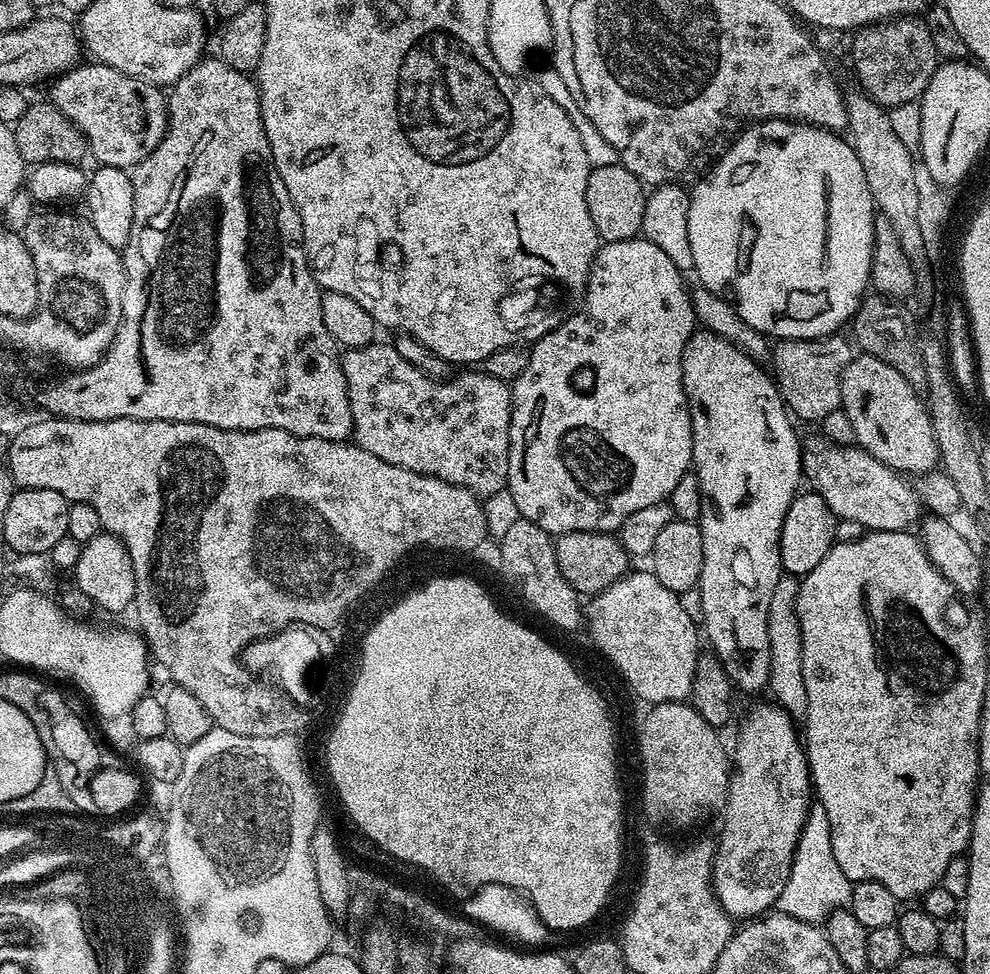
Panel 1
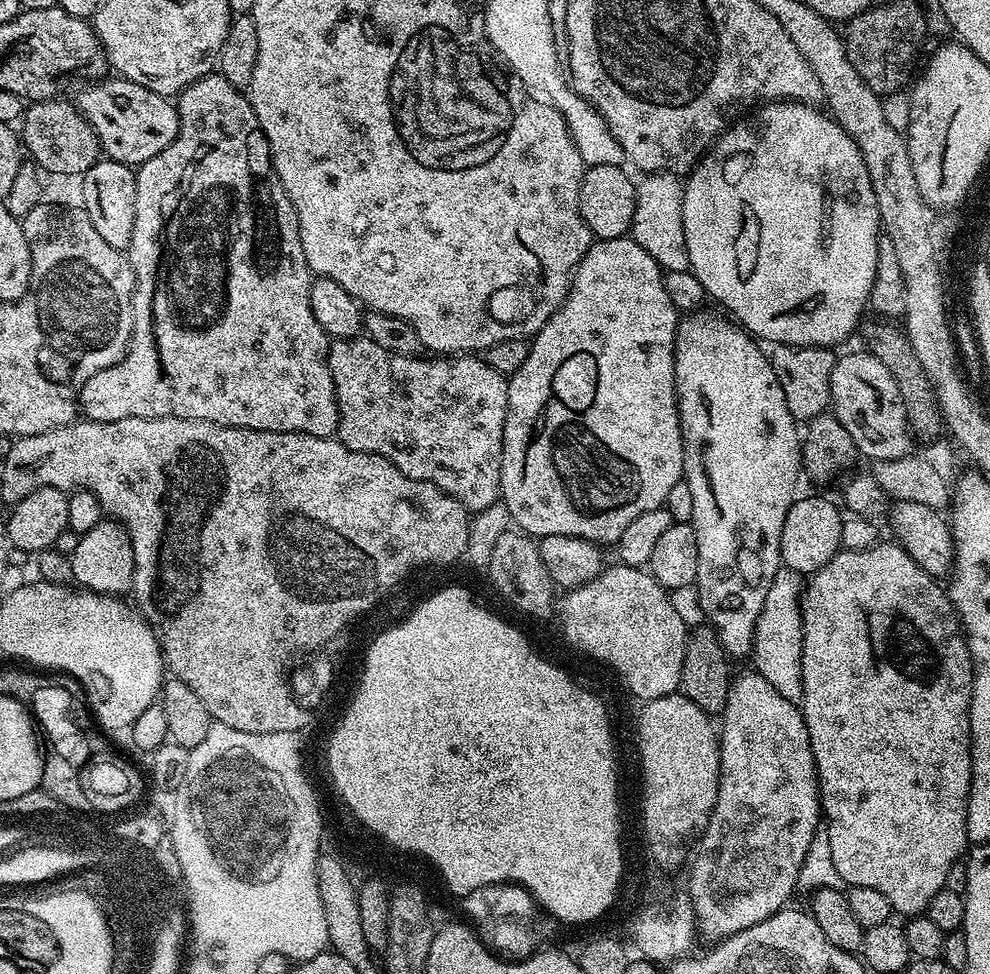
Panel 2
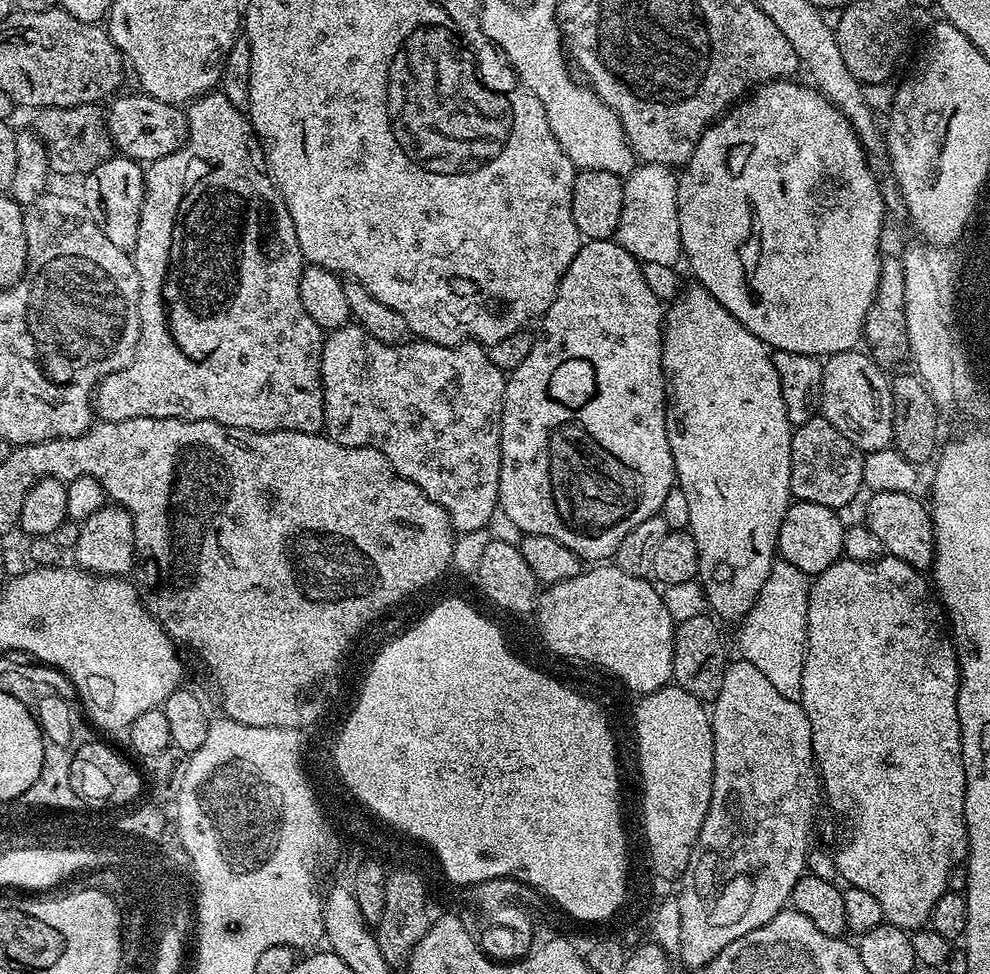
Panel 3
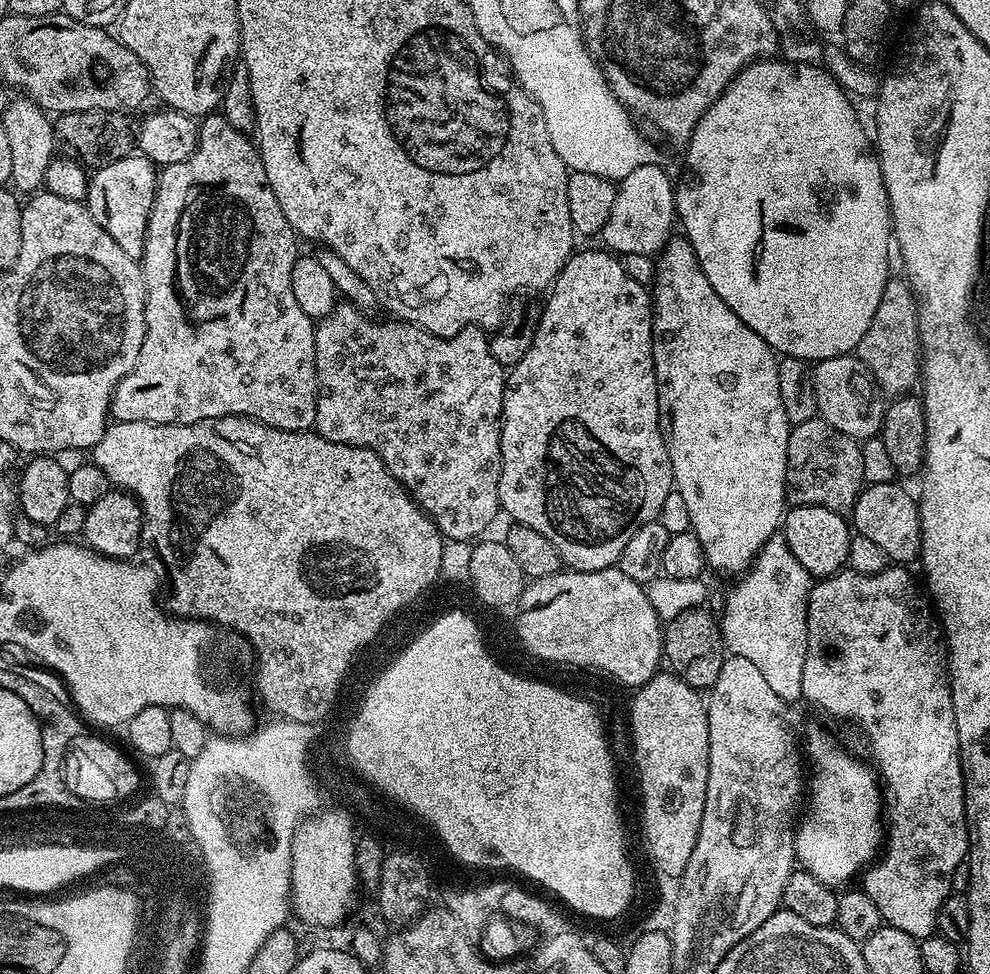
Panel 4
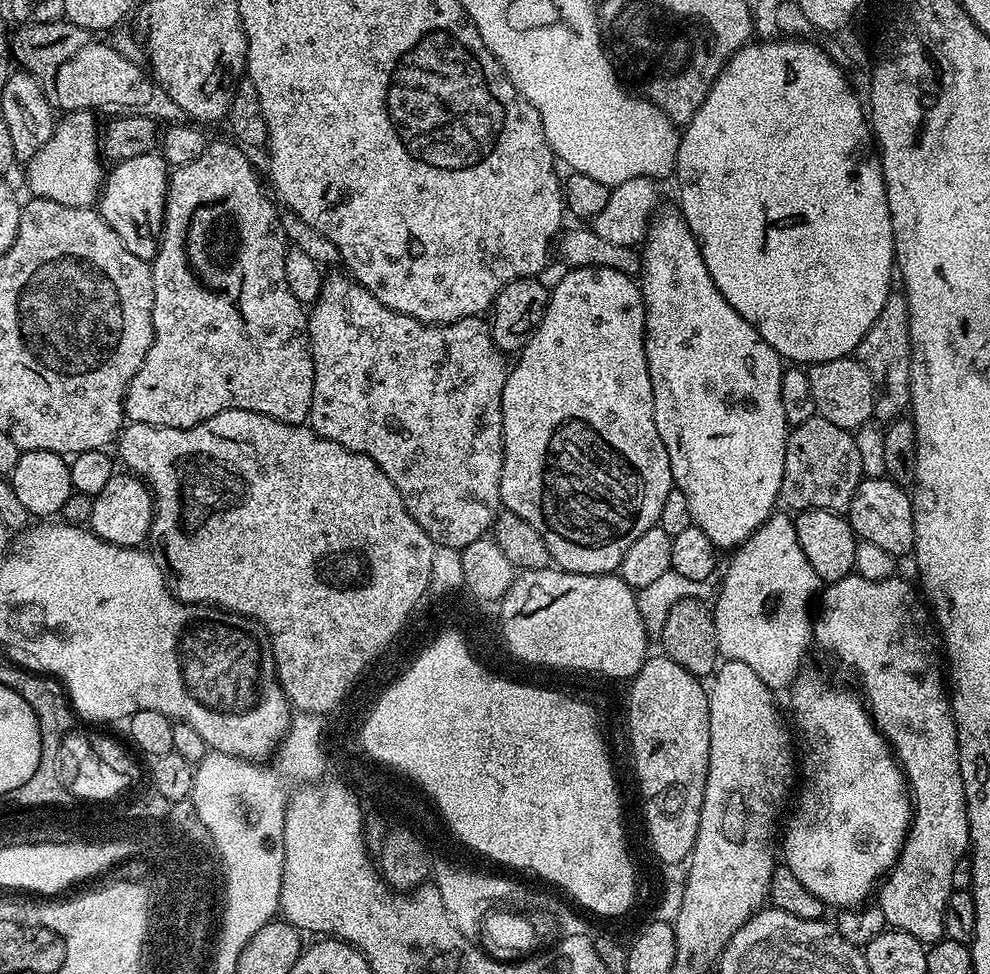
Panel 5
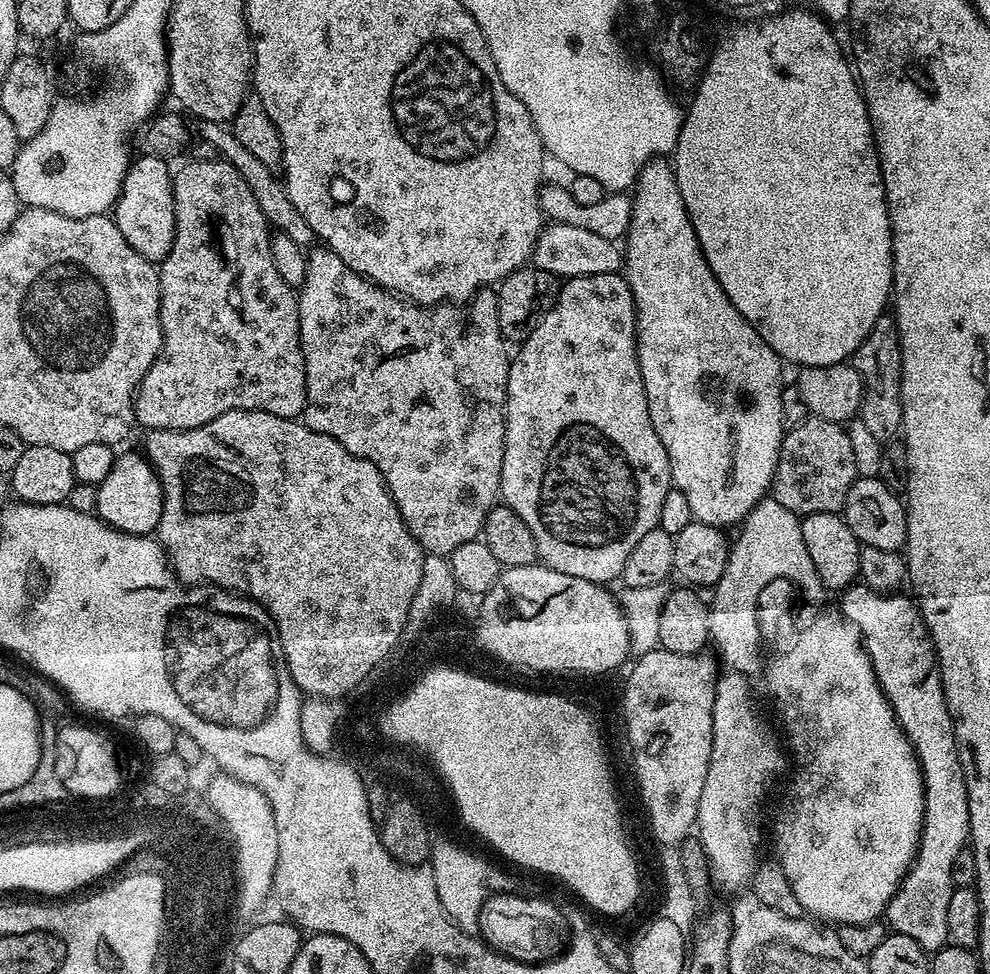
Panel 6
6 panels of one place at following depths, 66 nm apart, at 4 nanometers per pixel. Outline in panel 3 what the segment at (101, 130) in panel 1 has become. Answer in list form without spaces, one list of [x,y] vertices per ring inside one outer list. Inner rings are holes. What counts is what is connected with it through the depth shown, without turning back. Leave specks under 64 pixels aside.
[[[143,94],[122,95],[117,95],[106,108],[108,129],[119,155],[128,156],[137,162],[151,162],[166,158],[166,154],[174,154],[184,145],[184,139],[188,137],[188,117],[183,107]]]

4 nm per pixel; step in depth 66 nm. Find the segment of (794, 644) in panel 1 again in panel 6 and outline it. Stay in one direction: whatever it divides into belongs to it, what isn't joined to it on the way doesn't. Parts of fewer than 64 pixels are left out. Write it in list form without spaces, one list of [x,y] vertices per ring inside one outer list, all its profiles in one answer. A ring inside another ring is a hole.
[[[767,496],[759,501],[752,508],[750,515],[739,525],[738,531],[740,533],[737,534],[736,540],[731,541],[730,547],[728,549],[728,561],[726,562],[726,570],[722,570],[722,578],[718,578],[718,582],[711,589],[712,592],[712,600],[710,596],[710,607],[708,609],[708,635],[710,637],[711,643],[714,645],[716,643],[716,648],[720,651],[719,659],[722,661],[724,659],[723,667],[725,669],[731,670],[733,672],[740,672],[744,676],[752,678],[755,677],[754,674],[756,671],[761,671],[762,668],[762,660],[760,664],[760,639],[762,639],[762,633],[760,630],[760,623],[758,622],[758,618],[756,617],[756,603],[758,602],[758,598],[760,597],[760,591],[764,587],[767,586],[770,582],[774,582],[775,580],[789,580],[792,584],[793,589],[798,590],[799,595],[800,592],[805,596],[808,600],[820,600],[826,595],[826,589],[824,587],[824,583],[822,582],[822,578],[818,578],[818,570],[814,570],[814,561],[810,559],[810,554],[806,550],[806,542],[802,538],[802,526],[800,524],[801,517],[793,514],[792,511],[787,510],[780,502],[771,496]]]

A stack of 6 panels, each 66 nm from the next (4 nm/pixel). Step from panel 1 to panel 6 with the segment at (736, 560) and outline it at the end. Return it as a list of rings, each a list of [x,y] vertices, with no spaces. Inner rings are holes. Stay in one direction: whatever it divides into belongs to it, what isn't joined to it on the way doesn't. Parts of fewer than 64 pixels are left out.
[[[664,158],[651,160],[636,175],[636,183],[631,196],[630,226],[627,236],[622,240],[624,254],[622,275],[630,286],[630,294],[634,298],[636,307],[636,357],[638,366],[642,370],[642,382],[646,386],[646,402],[650,410],[650,422],[654,422],[654,430],[658,434],[658,438],[662,438],[662,446],[666,446],[666,454],[670,458],[673,485],[678,490],[682,490],[682,494],[686,494],[686,502],[690,502],[693,520],[700,520],[704,524],[724,530],[727,529],[727,524],[736,526],[743,522],[750,515],[752,508],[769,495],[772,487],[772,479],[778,466],[780,443],[784,441],[786,431],[782,414],[782,381],[780,381],[782,361],[776,355],[776,351],[760,337],[758,330],[754,330],[754,326],[750,326],[750,322],[746,322],[746,318],[742,318],[742,314],[738,314],[738,310],[734,310],[730,298],[726,298],[726,290],[722,290],[718,278],[714,278],[714,274],[702,254],[698,238],[694,234],[694,226],[686,214],[686,206],[682,202],[682,194],[678,190],[673,165]]]

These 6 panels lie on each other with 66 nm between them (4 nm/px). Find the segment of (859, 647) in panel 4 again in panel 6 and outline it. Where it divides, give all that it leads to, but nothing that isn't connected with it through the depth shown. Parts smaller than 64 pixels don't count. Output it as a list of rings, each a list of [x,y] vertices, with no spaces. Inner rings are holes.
[[[857,582],[851,588],[843,589],[841,596],[844,597],[840,600],[838,612],[860,633],[860,639],[863,640],[864,648],[872,662],[876,681],[886,694],[900,729],[912,744],[924,779],[924,825],[920,831],[920,849],[916,851],[916,859],[912,861],[912,868],[900,883],[900,889],[896,891],[894,898],[890,898],[886,923],[892,932],[906,934],[906,938],[914,938],[914,942],[918,942],[918,946],[922,946],[925,952],[935,954],[949,943],[946,910],[950,907],[950,894],[954,887],[954,858],[958,858],[958,854],[962,854],[962,850],[969,847],[972,835],[970,802],[966,794],[966,778],[962,762],[958,758],[952,715],[946,706],[940,664],[936,661],[936,648],[932,644],[932,636],[924,625],[915,599],[911,595],[900,595],[876,592],[873,588],[867,588],[863,582]]]

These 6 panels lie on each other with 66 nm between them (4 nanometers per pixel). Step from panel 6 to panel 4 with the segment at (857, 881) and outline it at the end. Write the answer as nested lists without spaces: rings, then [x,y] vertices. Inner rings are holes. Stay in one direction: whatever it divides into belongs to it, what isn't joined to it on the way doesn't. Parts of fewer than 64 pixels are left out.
[[[812,728],[809,730],[809,732],[807,729],[806,760],[810,765],[810,787],[806,792],[806,804],[808,800],[808,813],[805,814],[804,821],[802,821],[802,816],[798,827],[796,828],[796,863],[801,869],[803,869],[803,871],[814,874],[814,878],[818,878],[818,882],[829,884],[832,889],[836,890],[841,886],[844,886],[839,886],[839,884],[844,884],[847,882],[847,880],[854,879],[856,875],[857,879],[857,877],[859,877],[861,873],[867,869],[868,865],[873,863],[873,861],[875,861],[877,857],[881,855],[882,845],[886,840],[886,820],[882,815],[882,784],[878,779],[877,773],[874,771],[873,765],[871,763],[865,762],[865,764],[863,764],[862,761],[855,760],[855,758],[852,757],[851,754],[848,753],[847,750],[844,749],[843,746],[840,745],[839,742],[836,741],[835,738],[832,737],[831,734],[828,733],[824,728]]]

